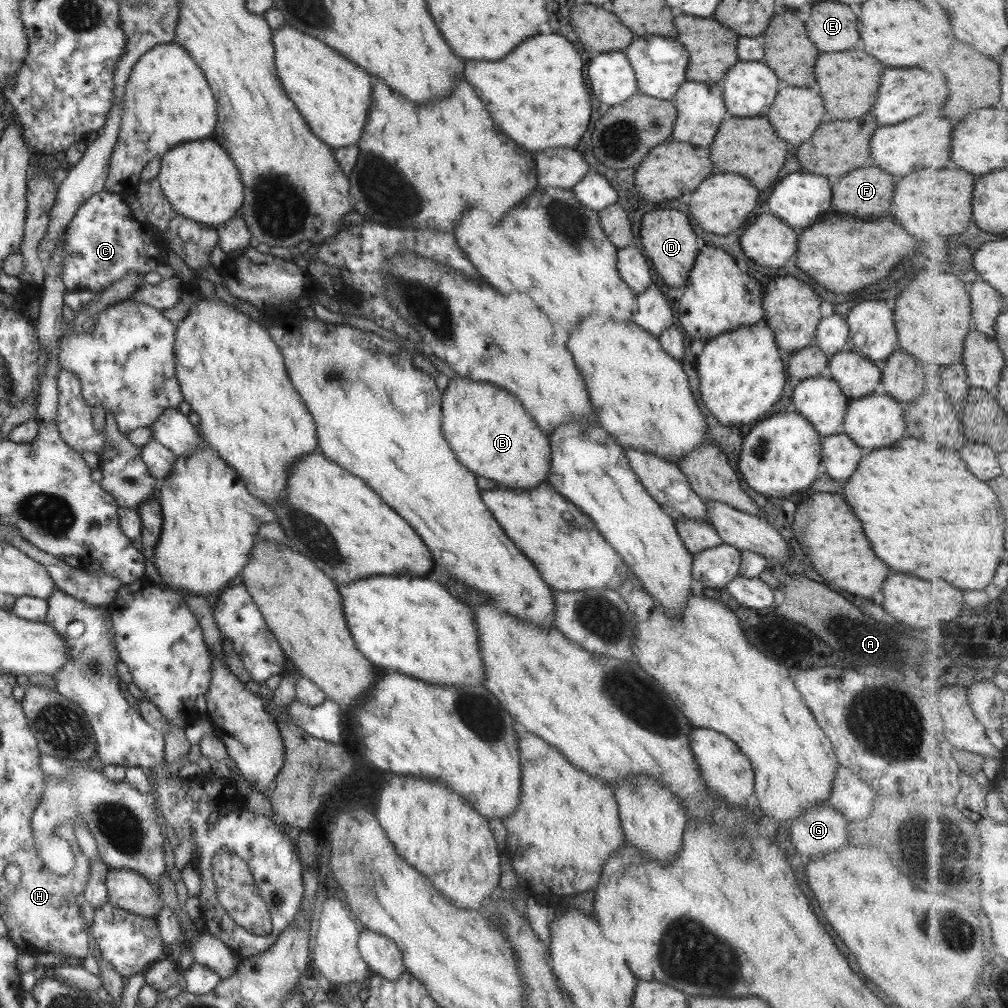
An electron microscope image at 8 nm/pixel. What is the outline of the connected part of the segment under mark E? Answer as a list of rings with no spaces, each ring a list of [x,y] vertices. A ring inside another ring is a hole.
[[[820,2],[817,6],[809,6],[807,12],[811,12],[805,20],[807,36],[821,52],[843,52],[853,48],[859,40],[857,20],[849,6]]]

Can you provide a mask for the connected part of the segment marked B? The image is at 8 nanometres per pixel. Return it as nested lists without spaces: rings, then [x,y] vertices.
[[[449,378],[441,392],[441,434],[457,460],[475,476],[499,482],[509,490],[529,490],[546,482],[549,470],[549,444],[547,438],[537,430],[533,420],[521,408],[521,402],[503,392],[503,389],[489,386],[485,382],[471,382],[467,378]]]

